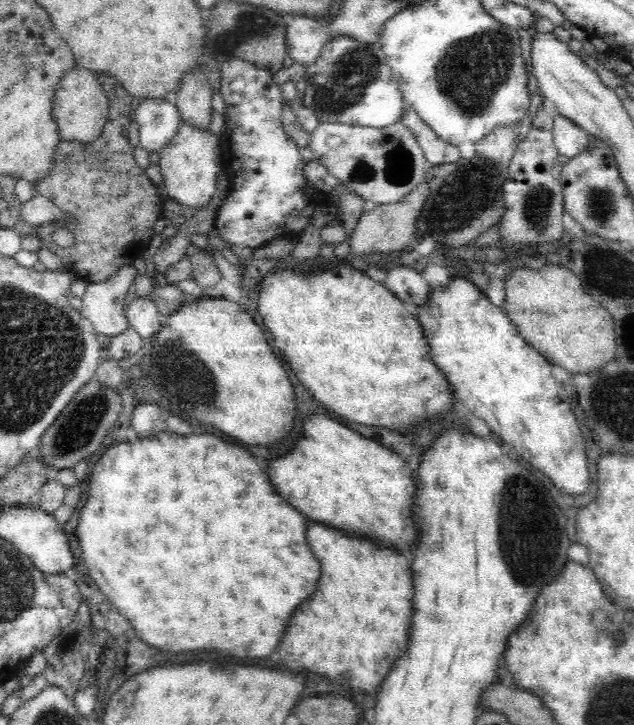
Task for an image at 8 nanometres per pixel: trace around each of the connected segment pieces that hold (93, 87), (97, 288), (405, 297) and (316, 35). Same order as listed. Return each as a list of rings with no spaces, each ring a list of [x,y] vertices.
[[[74,66],[65,71],[56,85],[51,117],[59,130],[62,141],[91,143],[102,134],[108,116],[108,97],[95,74],[88,69]]]
[[[139,263],[124,266],[106,282],[90,283],[83,296],[81,315],[84,320],[107,337],[126,332],[131,326],[125,315],[125,296],[136,276],[143,271]]]
[[[398,266],[386,274],[385,287],[400,300],[418,307],[426,304],[431,288],[422,273],[408,266]]]
[[[298,16],[288,24],[286,33],[287,55],[298,64],[310,66],[320,56],[322,47],[327,43],[329,23],[318,24],[316,20]]]

